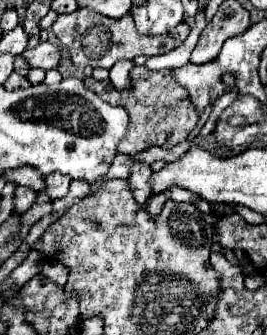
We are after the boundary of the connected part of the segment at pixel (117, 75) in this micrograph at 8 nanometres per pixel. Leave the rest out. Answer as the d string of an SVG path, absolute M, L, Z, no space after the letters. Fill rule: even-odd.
M124 59L124 61L118 61L112 69L110 69L110 81L114 85L114 89L118 91L124 91L124 89L130 89L130 73L134 69L134 63Z

